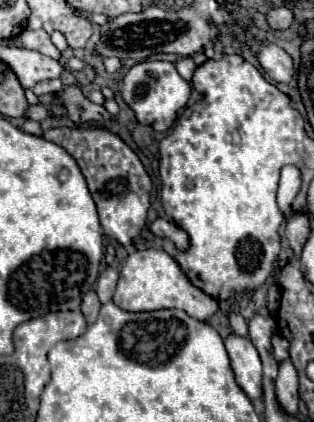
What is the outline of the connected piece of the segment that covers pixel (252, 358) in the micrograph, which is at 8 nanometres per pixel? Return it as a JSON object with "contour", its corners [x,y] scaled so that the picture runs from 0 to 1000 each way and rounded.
{"contour":[[[729,791],[717,801],[717,825],[729,834],[755,910],[799,948],[831,943],[831,848],[818,844],[818,825],[806,825],[806,810],[780,796]]]}

